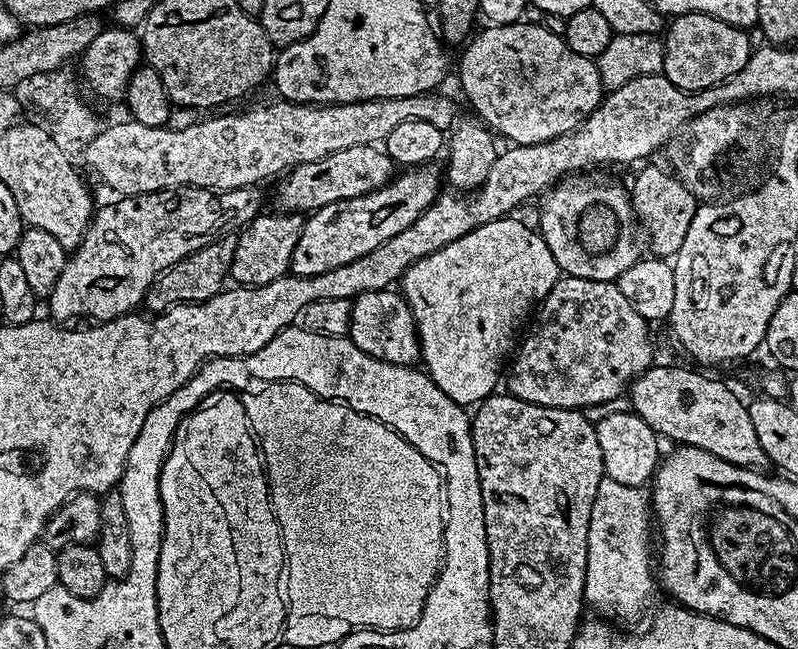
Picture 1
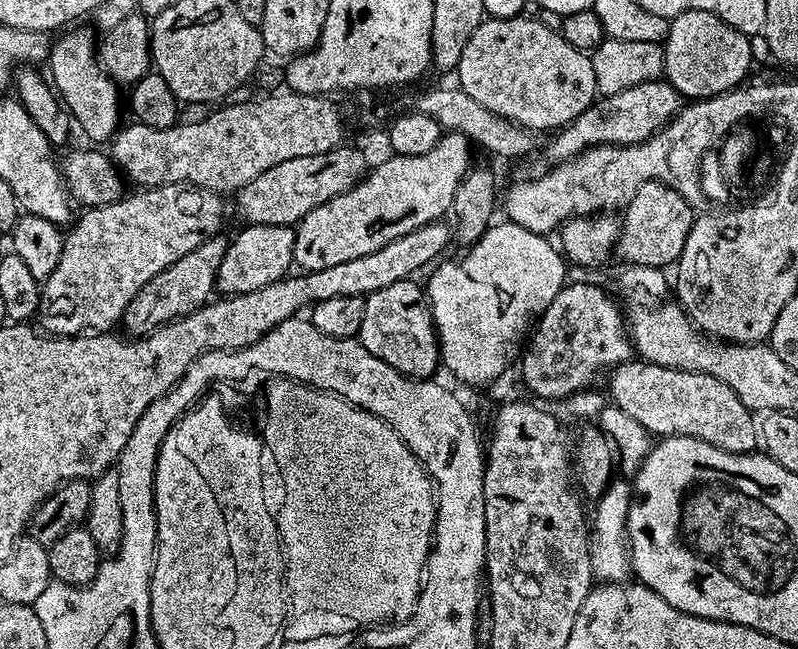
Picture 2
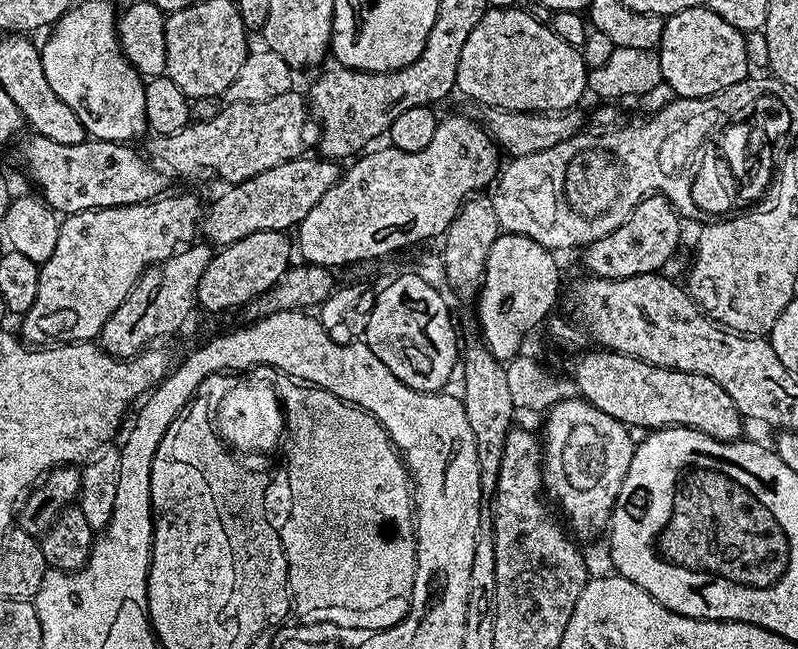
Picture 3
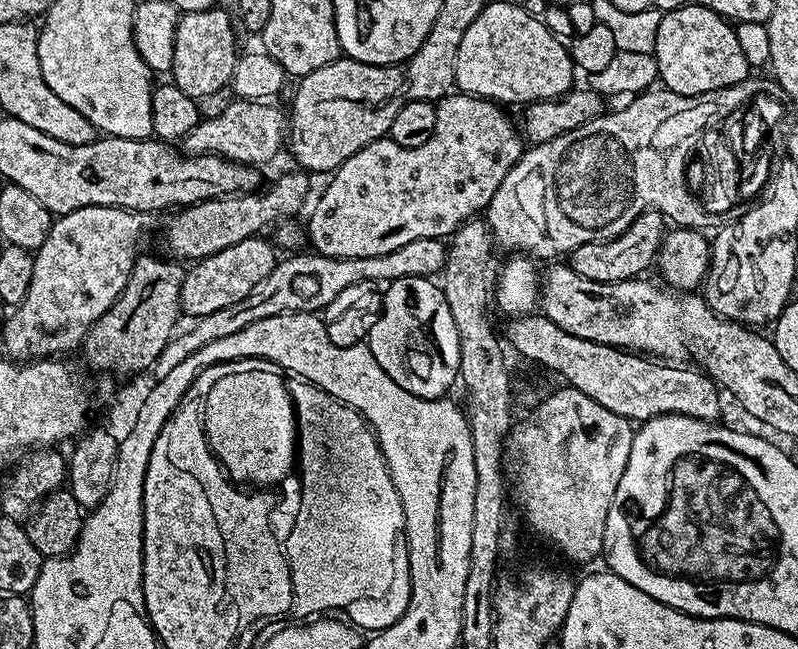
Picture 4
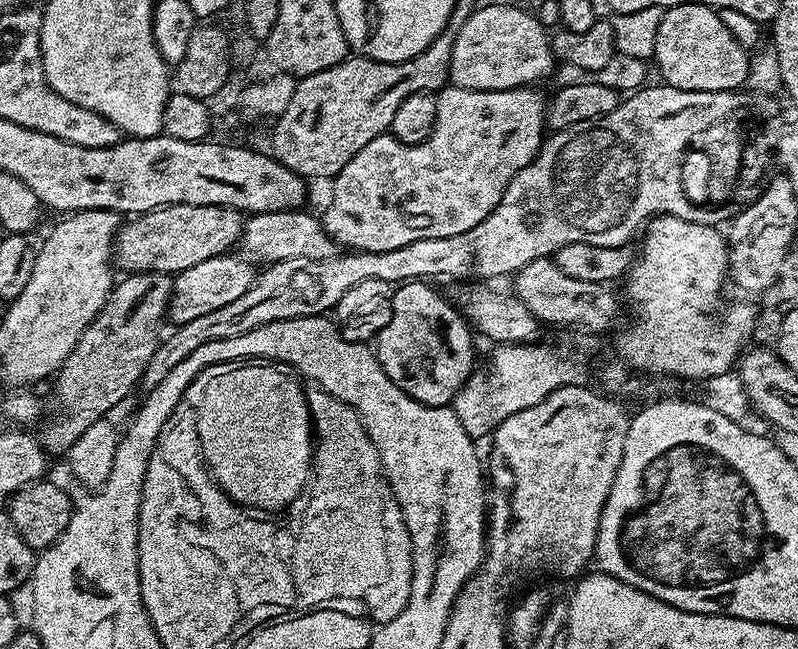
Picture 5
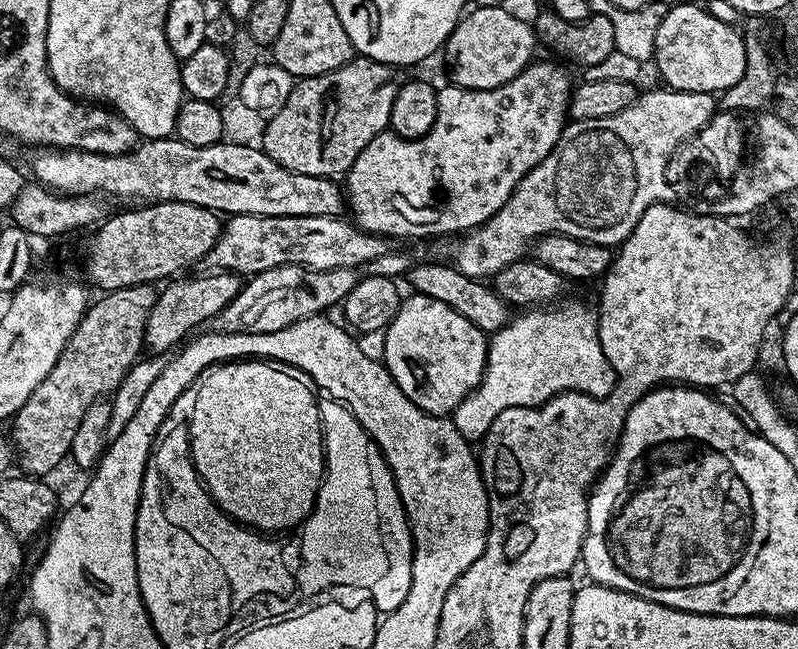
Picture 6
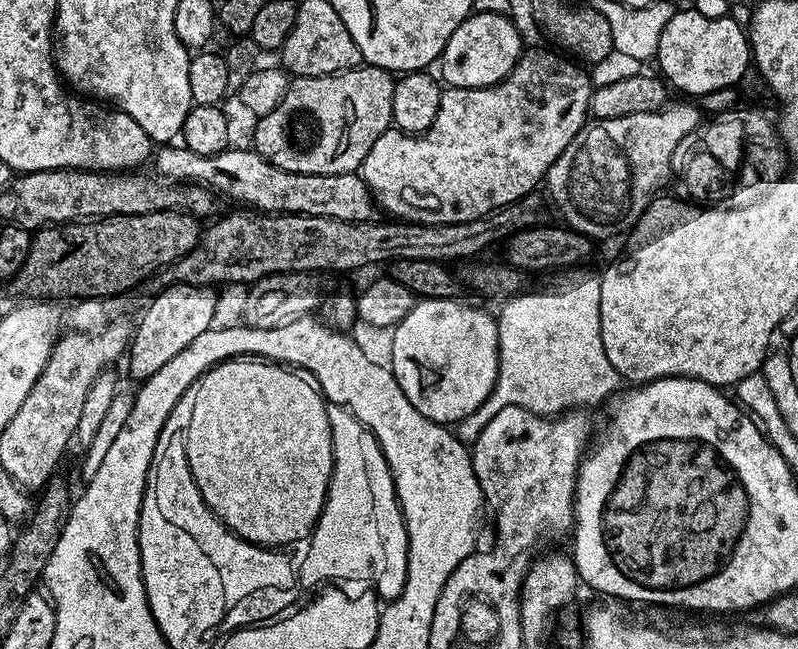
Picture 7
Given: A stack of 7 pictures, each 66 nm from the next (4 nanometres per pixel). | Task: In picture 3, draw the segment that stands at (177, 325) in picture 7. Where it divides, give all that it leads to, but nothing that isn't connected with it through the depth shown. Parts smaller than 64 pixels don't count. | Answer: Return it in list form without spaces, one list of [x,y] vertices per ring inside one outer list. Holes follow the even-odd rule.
[[[288,232],[246,234],[233,244],[225,244],[213,255],[210,266],[202,274],[196,291],[196,303],[208,312],[243,309],[266,290],[270,290],[288,272],[294,260],[294,244]]]

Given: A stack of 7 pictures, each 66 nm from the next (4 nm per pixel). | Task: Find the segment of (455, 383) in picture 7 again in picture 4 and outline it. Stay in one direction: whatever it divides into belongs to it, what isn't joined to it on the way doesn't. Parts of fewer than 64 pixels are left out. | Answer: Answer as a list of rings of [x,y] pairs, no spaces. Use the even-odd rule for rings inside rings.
[[[411,276],[391,281],[383,289],[384,306],[380,317],[369,330],[366,343],[370,354],[378,358],[378,366],[402,386],[402,390],[410,390],[418,398],[439,400],[447,397],[452,383],[457,383],[460,375],[460,339],[458,326],[454,326],[454,314],[450,314],[450,306],[444,297],[444,289],[435,279],[426,276]]]

